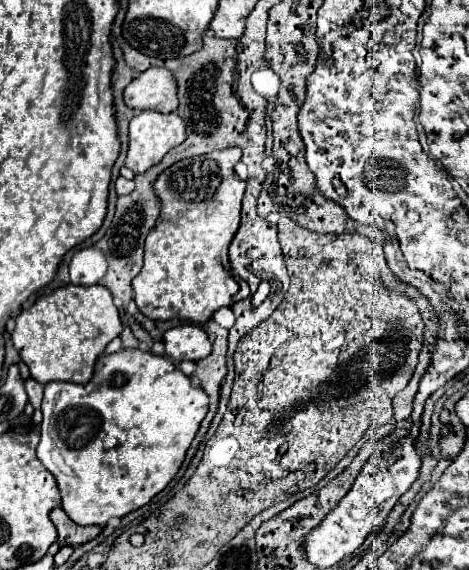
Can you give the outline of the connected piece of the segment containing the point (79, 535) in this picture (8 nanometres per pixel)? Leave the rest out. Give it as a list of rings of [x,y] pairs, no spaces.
[[[54,507],[50,511],[50,519],[58,529],[58,543],[60,545],[82,545],[86,541],[92,541],[102,529],[98,525],[90,525],[90,527],[82,527],[76,525],[72,519],[68,519],[68,515],[64,513],[62,507]]]

